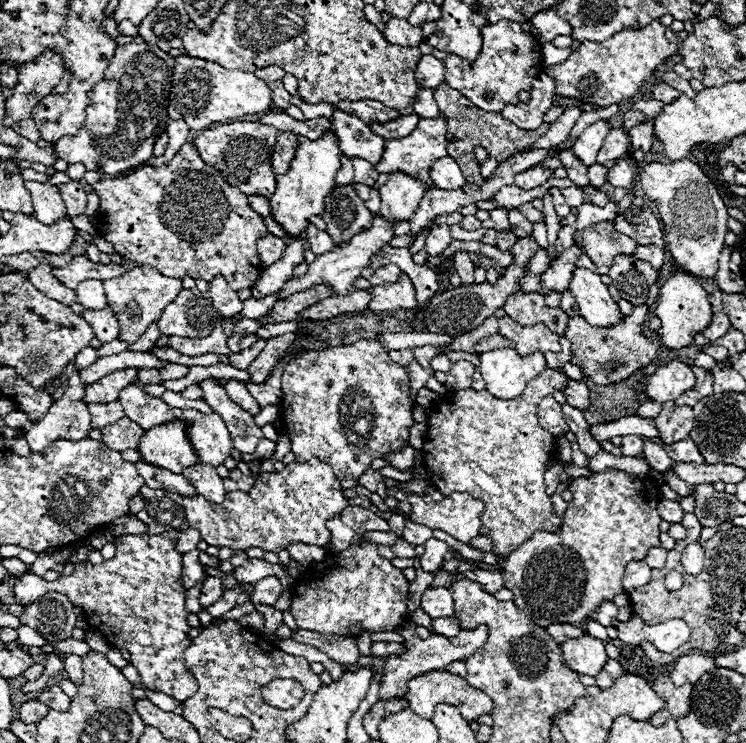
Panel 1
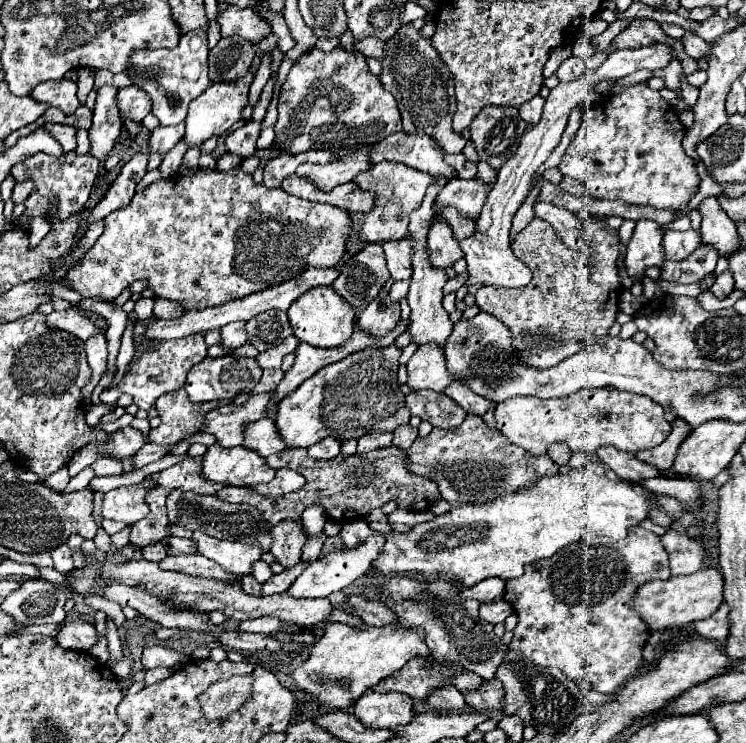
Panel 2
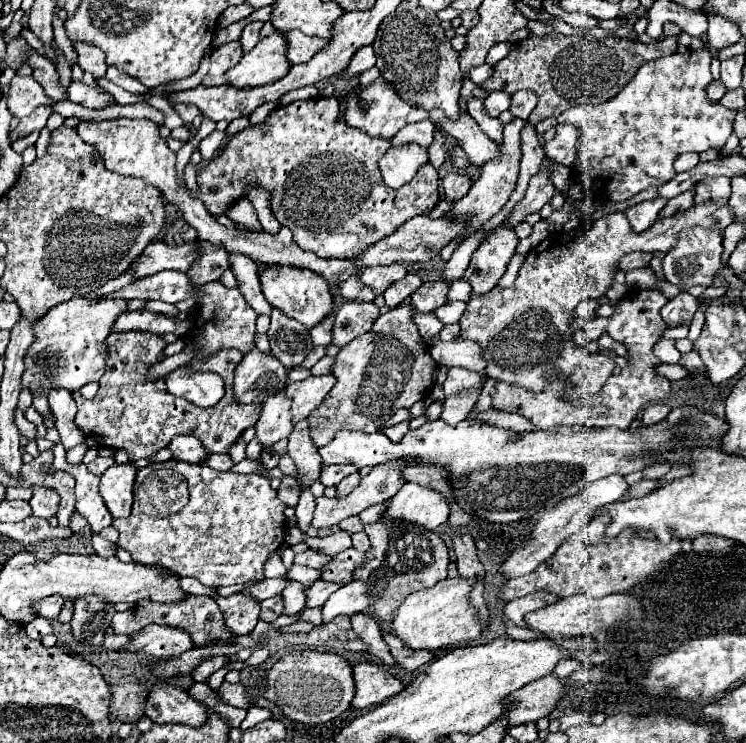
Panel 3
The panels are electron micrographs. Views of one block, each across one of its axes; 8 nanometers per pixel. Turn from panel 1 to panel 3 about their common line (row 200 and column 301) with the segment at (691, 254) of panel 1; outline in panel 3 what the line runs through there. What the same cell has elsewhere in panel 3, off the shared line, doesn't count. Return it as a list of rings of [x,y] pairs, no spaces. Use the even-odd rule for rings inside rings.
[[[292,652],[282,656],[266,674],[262,696],[274,702],[294,722],[326,724],[350,708],[354,696],[352,666],[332,652]]]

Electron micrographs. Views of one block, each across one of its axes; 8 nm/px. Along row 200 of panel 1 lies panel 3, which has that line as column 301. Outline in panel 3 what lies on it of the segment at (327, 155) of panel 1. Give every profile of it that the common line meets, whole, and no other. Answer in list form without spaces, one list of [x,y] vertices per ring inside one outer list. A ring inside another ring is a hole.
[[[270,266],[270,270],[264,270],[260,276],[262,292],[266,300],[272,304],[272,308],[282,310],[288,318],[298,320],[306,328],[316,326],[334,310],[330,286],[326,280],[322,280],[318,274],[302,268],[290,268],[290,266]]]

